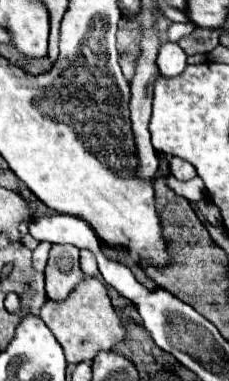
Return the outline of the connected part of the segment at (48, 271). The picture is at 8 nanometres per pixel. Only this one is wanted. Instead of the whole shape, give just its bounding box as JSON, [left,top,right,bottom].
[45,244,85,300]

